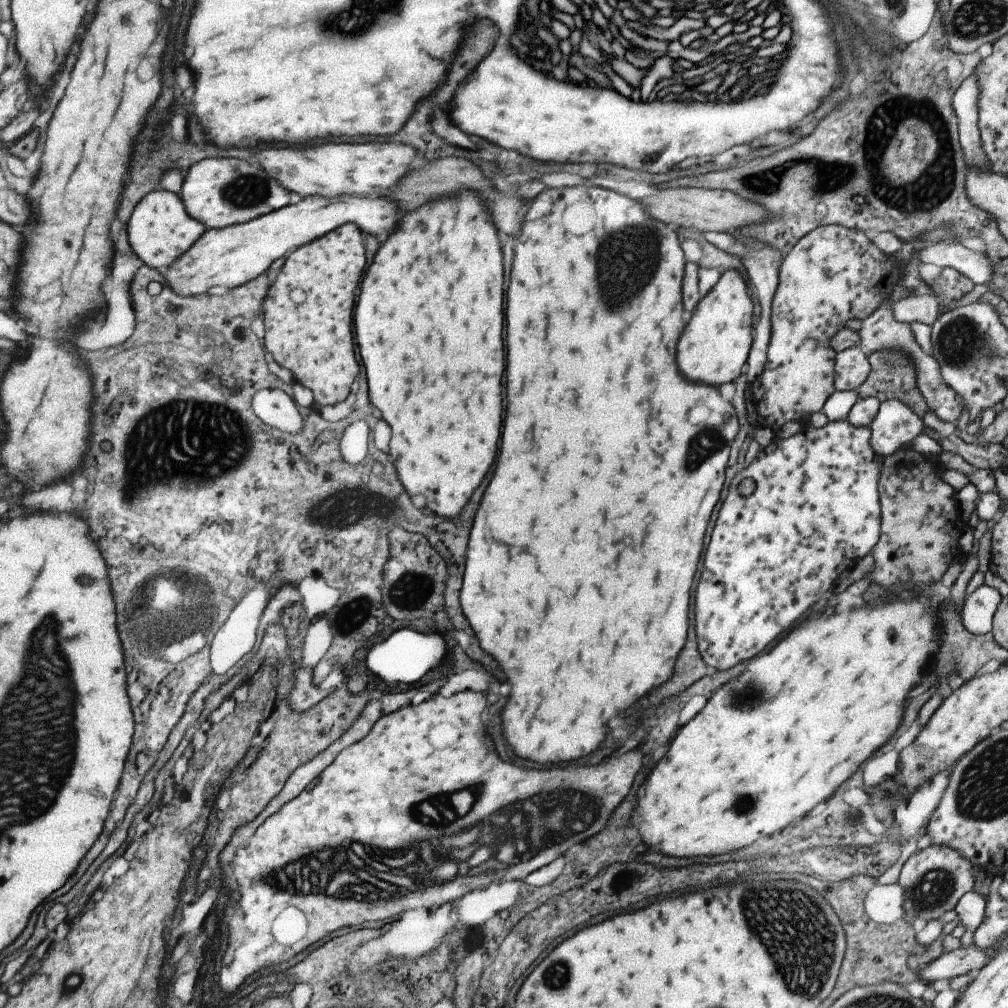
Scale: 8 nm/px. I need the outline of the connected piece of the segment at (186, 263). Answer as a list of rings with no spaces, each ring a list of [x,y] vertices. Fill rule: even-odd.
[[[307,196],[303,198],[299,204],[281,207],[279,210],[266,213],[256,219],[239,223],[236,225],[229,225],[222,229],[209,229],[202,232],[197,240],[189,247],[182,255],[179,255],[174,263],[169,267],[162,270],[162,277],[164,283],[179,296],[188,297],[191,295],[205,294],[211,286],[223,286],[228,289],[245,284],[248,280],[265,273],[269,264],[280,256],[287,255],[291,250],[300,247],[301,245],[311,242],[314,238],[326,235],[327,232],[339,227],[345,223],[353,223],[361,230],[369,230],[369,234],[379,236],[381,232],[389,234],[395,226],[397,220],[397,210],[393,202],[387,200],[379,200],[379,197],[320,197],[320,196]]]

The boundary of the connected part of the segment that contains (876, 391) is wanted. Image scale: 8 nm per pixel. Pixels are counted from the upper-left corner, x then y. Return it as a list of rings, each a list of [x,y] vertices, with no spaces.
[[[880,350],[867,357],[870,369],[867,378],[858,386],[858,398],[873,397],[881,401],[895,399],[908,406],[919,418],[926,413],[928,406],[916,385],[916,374],[910,357],[896,350]]]

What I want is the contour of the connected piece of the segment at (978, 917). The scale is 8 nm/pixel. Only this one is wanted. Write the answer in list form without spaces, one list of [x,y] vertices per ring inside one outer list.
[[[967,891],[955,903],[954,911],[963,924],[963,935],[959,938],[961,947],[969,946],[974,930],[979,926],[984,914],[985,900],[974,891]]]

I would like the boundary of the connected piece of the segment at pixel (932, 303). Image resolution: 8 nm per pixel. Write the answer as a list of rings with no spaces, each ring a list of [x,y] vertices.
[[[917,292],[917,294],[892,303],[887,297],[881,303],[887,303],[892,310],[893,318],[900,323],[923,323],[931,326],[937,318],[938,300],[933,293]]]

